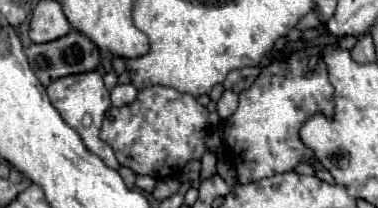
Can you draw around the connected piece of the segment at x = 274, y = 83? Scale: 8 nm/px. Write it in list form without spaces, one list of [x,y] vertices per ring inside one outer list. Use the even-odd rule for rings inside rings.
[[[307,46],[283,60],[275,60],[271,66],[261,68],[251,88],[239,94],[239,106],[235,114],[225,120],[223,128],[223,140],[231,152],[231,164],[237,170],[239,184],[291,172],[299,164],[317,162],[313,150],[301,142],[299,130],[313,114],[333,118],[333,86],[327,80],[323,58],[319,58],[315,70],[309,70],[311,56],[323,56],[323,46]]]

